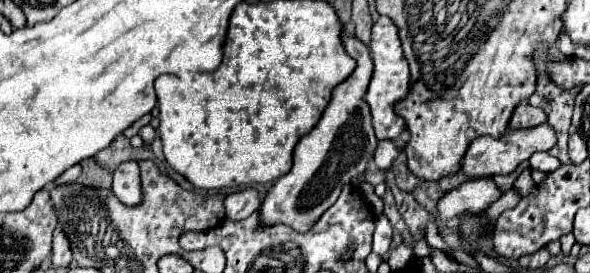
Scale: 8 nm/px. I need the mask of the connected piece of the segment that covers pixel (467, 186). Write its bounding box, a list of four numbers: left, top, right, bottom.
[437,179,501,223]

